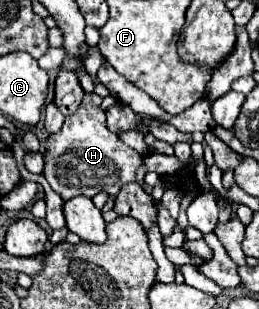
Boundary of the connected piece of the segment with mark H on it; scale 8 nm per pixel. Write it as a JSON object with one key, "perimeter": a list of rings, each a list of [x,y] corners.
{"perimeter":[[[95,92],[85,94],[77,112],[65,116],[61,130],[57,134],[49,134],[47,138],[43,176],[63,200],[69,200],[79,194],[91,198],[99,192],[115,196],[125,184],[135,182],[137,168],[143,164],[141,156],[133,148],[123,144],[119,136],[107,128],[107,116],[101,108],[101,102],[103,98]]]}

